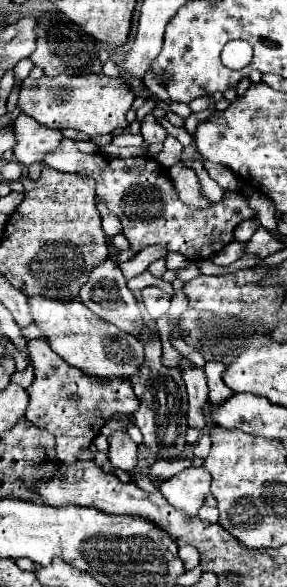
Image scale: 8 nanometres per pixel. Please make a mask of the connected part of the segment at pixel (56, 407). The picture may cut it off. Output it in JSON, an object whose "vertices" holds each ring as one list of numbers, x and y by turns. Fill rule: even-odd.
{"vertices":[[45,339,27,341,27,351,33,363,35,379,31,387,27,387,29,407,25,411,25,417,33,425,53,433,57,441,57,459,61,463,75,463,77,453,91,445,99,429,115,413,121,411,131,415,137,411,139,401,129,381,101,381,101,377,89,377,87,373,81,373,79,369,67,365,55,351,51,351]]}

